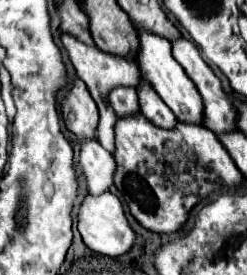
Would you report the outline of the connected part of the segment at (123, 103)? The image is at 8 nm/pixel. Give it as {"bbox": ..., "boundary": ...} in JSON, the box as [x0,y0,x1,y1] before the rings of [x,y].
{"bbox":[109,87,139,117],"boundary":[[[113,87],[109,91],[109,105],[121,117],[123,117],[123,113],[135,113],[135,109],[139,109],[139,101],[135,97],[135,87]]]}

